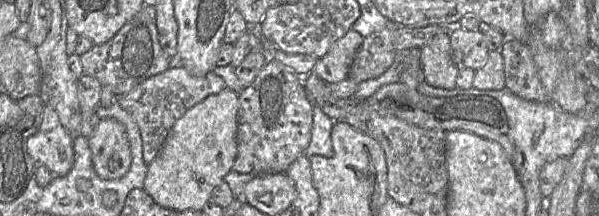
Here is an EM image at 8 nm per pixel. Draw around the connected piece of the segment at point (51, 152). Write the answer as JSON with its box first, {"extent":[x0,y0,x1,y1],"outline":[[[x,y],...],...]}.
{"extent":[27,106,74,177],"outline":[[[45,106],[39,130],[27,139],[27,150],[36,163],[46,165],[56,177],[61,177],[74,166],[73,140],[57,113]]]}

